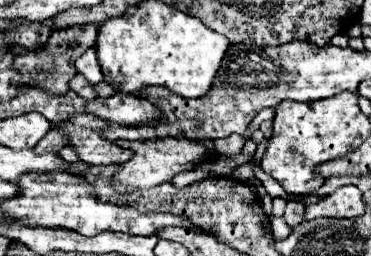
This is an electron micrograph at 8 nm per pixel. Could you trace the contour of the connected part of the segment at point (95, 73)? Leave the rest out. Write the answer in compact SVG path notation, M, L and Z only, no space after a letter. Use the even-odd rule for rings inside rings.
M88 49L88 51L76 61L76 69L78 69L78 73L82 73L92 85L104 81L104 75L102 75L102 69L100 69L100 65L98 65L98 57L96 57L96 51L94 51L94 49Z

